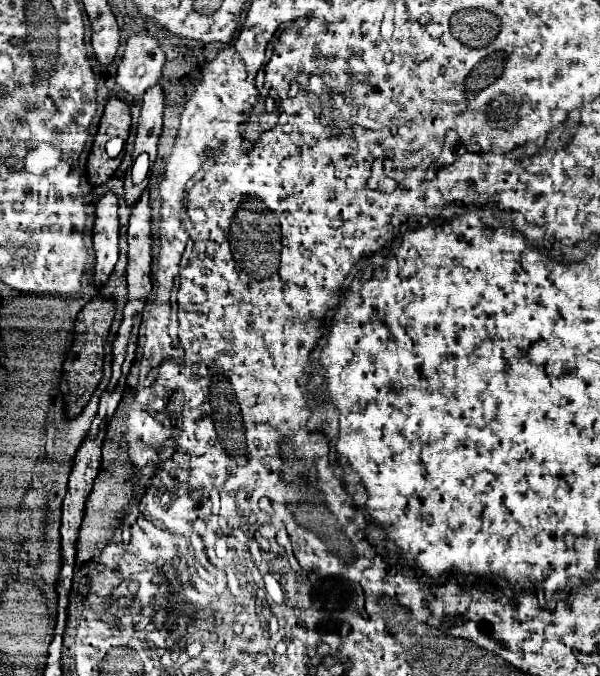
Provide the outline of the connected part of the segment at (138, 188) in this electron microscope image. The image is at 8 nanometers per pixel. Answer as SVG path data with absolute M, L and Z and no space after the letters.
M131 171L125 173L125 203L127 203L127 207L133 207L141 199L141 193L145 191L145 187L147 187L147 181L143 181L141 185L133 185Z

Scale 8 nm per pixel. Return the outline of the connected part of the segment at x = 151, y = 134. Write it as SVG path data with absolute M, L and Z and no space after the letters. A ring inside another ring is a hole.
M159 85L151 87L141 101L141 115L137 121L137 133L135 133L135 149L133 159L141 153L147 153L149 159L155 159L157 155L157 141L163 127L163 91Z

